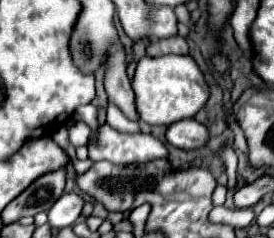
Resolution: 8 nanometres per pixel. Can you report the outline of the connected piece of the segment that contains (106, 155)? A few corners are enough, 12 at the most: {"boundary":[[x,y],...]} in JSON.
{"boundary":[[108,123],[90,133],[88,159],[148,163],[166,159],[150,133],[122,133]]}

